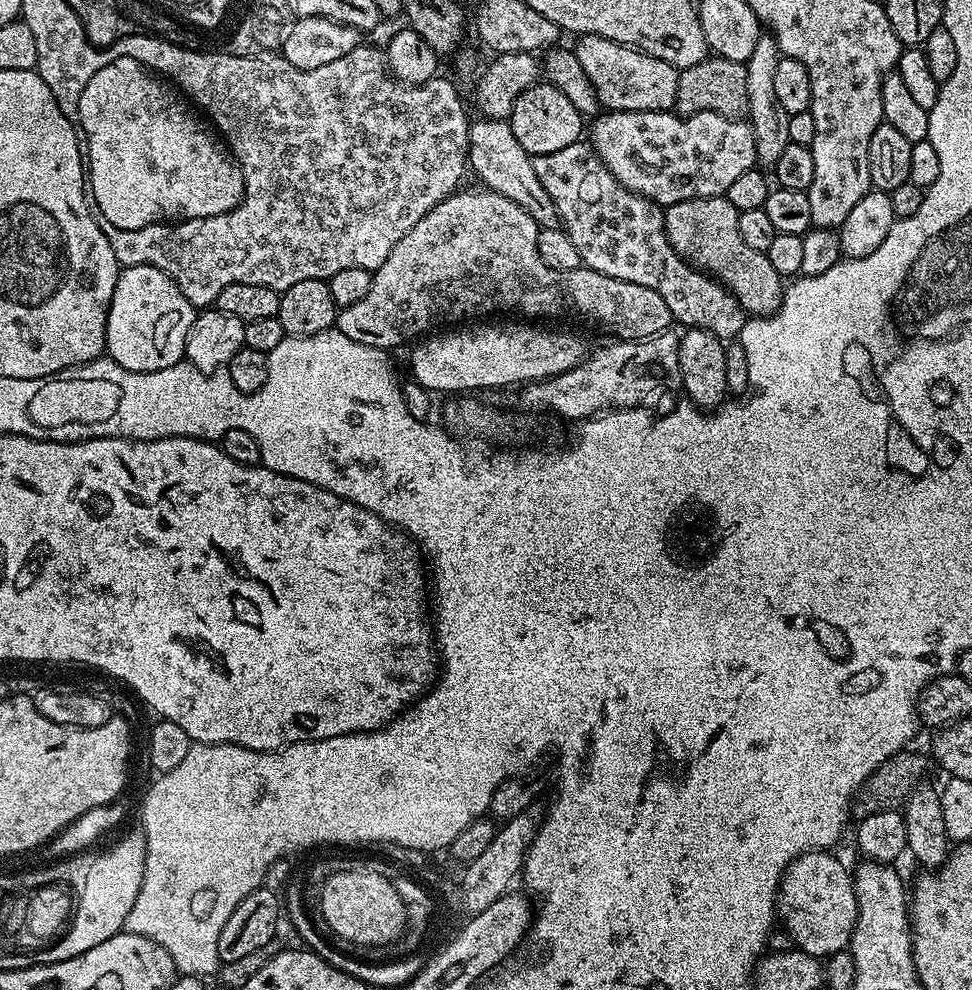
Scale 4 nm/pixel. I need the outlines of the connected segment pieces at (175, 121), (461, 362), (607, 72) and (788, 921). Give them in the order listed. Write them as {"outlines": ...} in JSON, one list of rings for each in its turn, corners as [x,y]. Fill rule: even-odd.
{"outlines":[[[[135,55],[123,56],[102,66],[102,70],[98,70],[98,74],[94,74],[90,82],[86,82],[86,90],[82,90],[82,98],[78,102],[78,114],[80,115],[78,128],[82,133],[83,143],[86,145],[86,180],[90,185],[90,196],[94,201],[95,211],[110,222],[114,222],[114,226],[122,230],[137,232],[142,226],[161,222],[179,222],[197,220],[207,216],[220,216],[223,212],[233,212],[243,202],[244,170],[236,163],[223,139],[213,131],[209,121],[199,111],[190,107],[189,101],[171,83],[165,82],[159,75],[145,68]]],[[[472,322],[441,331],[441,336],[432,334],[421,339],[412,352],[411,379],[433,394],[472,394],[475,388],[508,390],[511,384],[523,386],[560,376],[586,358],[583,342],[568,332],[547,332],[531,328],[528,322],[492,323],[496,322]]],[[[581,36],[575,42],[578,66],[582,66],[605,109],[614,112],[667,112],[675,109],[680,72],[670,66],[670,62],[662,62],[662,58],[654,58],[631,44],[610,42],[601,36]]],[[[828,850],[803,852],[780,877],[776,914],[797,949],[817,958],[843,952],[852,943],[858,906],[853,873]],[[784,923],[784,924],[783,924]]]]}

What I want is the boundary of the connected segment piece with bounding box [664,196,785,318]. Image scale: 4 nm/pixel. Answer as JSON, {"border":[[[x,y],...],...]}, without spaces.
{"border":[[[711,196],[710,198],[690,198],[686,202],[669,204],[664,208],[664,229],[670,246],[679,254],[686,263],[705,272],[714,280],[719,280],[727,288],[730,294],[744,307],[749,317],[775,316],[780,308],[780,301],[784,299],[785,285],[782,277],[774,266],[770,266],[770,258],[767,252],[759,252],[752,249],[742,239],[738,230],[738,218],[740,213],[724,196]]]}

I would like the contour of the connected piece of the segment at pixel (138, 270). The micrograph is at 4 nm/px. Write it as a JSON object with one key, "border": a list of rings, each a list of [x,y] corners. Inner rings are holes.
{"border":[[[145,264],[121,267],[106,322],[107,359],[135,372],[166,370],[166,366],[179,364],[185,359],[188,331],[197,315],[197,309],[162,270]]]}

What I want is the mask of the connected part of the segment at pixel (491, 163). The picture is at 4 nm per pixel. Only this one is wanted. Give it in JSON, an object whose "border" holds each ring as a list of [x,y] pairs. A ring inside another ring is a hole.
{"border":[[[476,118],[468,125],[468,164],[476,171],[483,187],[489,192],[502,194],[502,198],[510,198],[541,228],[555,228],[558,224],[556,207],[547,190],[538,182],[538,174],[534,174],[532,157],[522,150],[518,138],[514,138],[514,130],[508,120],[485,120]]]}

